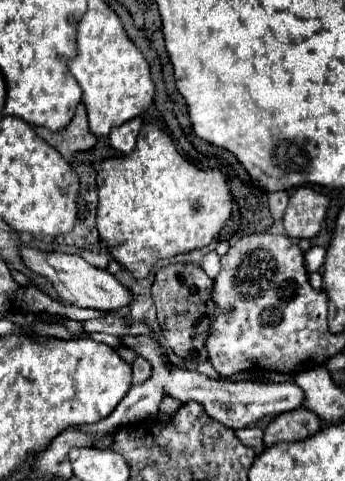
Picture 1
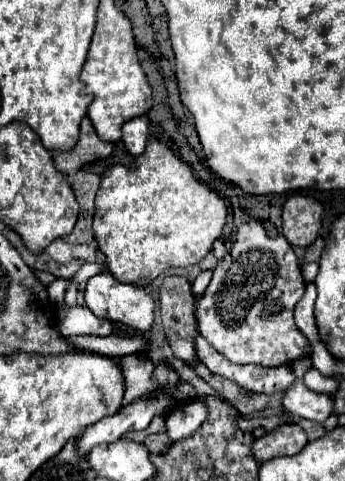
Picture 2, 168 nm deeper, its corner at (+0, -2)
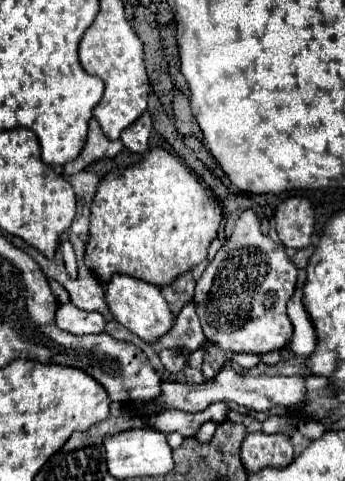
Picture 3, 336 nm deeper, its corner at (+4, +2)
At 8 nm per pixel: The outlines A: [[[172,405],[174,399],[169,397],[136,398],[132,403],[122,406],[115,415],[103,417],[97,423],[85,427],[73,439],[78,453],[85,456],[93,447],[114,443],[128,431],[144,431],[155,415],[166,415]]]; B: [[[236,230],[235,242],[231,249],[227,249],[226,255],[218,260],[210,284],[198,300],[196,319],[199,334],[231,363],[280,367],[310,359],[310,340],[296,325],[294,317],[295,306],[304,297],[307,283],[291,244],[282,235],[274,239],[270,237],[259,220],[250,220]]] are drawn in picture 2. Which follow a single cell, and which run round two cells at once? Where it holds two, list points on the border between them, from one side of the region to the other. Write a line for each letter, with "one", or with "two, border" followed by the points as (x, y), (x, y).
A: one
B: one

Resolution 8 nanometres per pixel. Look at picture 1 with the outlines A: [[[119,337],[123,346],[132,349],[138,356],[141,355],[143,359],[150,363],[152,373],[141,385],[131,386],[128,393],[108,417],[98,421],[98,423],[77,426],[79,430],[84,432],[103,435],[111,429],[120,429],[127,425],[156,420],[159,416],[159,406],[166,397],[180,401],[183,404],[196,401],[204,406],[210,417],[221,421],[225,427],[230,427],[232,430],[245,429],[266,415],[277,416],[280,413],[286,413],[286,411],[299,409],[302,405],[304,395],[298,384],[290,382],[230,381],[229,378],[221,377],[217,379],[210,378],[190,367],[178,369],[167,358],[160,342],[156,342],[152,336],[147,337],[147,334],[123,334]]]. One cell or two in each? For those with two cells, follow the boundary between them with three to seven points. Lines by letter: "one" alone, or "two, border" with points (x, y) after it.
A: one

